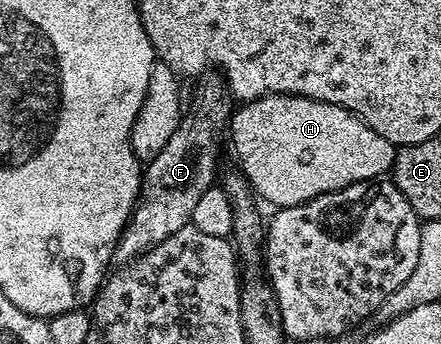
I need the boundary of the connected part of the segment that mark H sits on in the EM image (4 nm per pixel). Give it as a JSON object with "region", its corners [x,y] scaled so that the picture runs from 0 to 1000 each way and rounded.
{"region":[[[615,270],[608,282],[544,302],[540,314],[519,340],[524,410],[542,453],[540,488],[567,547],[621,602],[678,596],[730,561],[760,561],[766,549],[807,538],[812,526],[848,526],[884,506],[898,424],[773,311],[698,282],[667,282],[660,270]]]}

